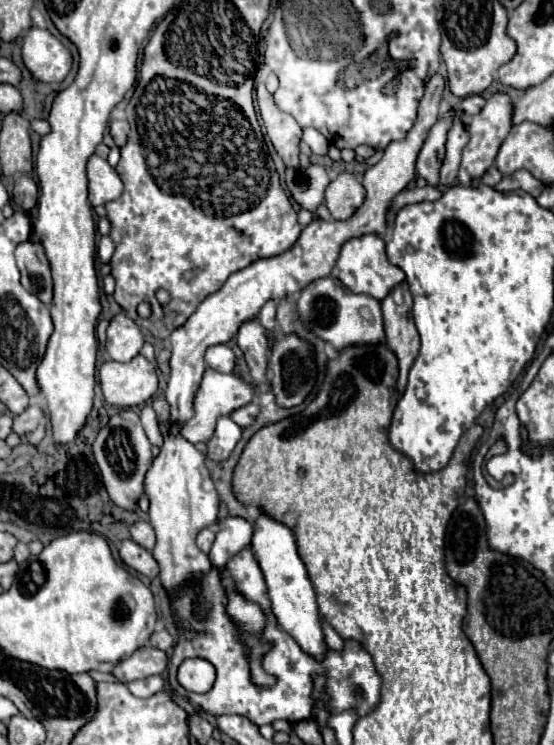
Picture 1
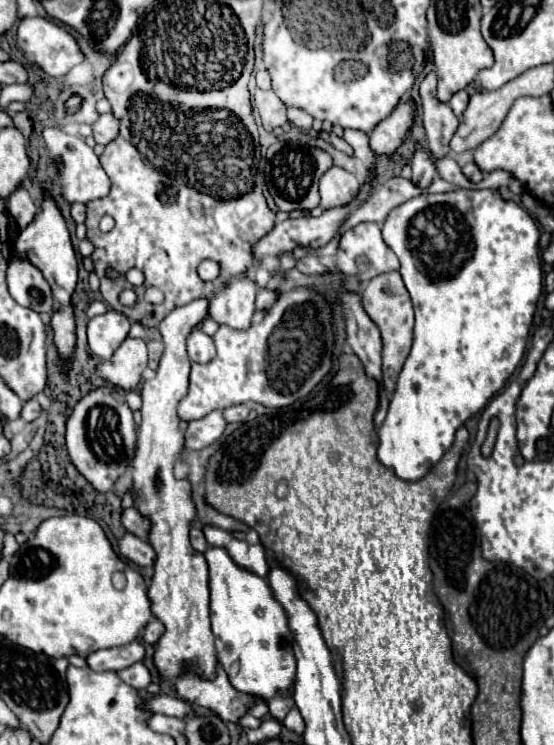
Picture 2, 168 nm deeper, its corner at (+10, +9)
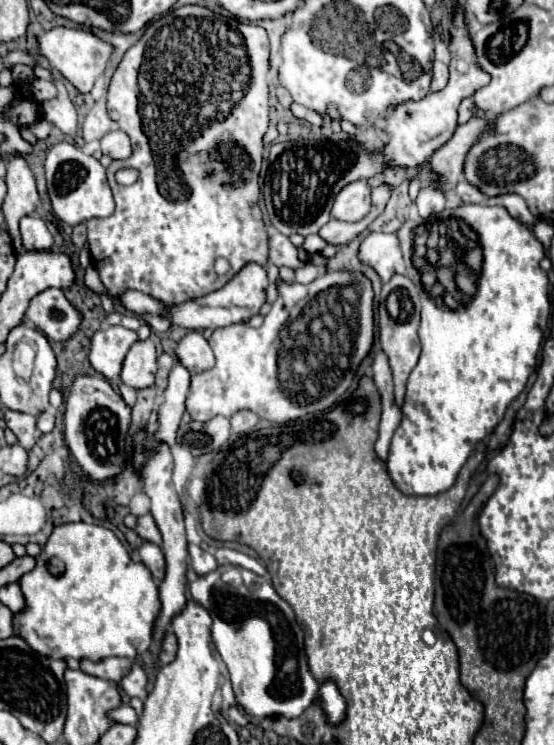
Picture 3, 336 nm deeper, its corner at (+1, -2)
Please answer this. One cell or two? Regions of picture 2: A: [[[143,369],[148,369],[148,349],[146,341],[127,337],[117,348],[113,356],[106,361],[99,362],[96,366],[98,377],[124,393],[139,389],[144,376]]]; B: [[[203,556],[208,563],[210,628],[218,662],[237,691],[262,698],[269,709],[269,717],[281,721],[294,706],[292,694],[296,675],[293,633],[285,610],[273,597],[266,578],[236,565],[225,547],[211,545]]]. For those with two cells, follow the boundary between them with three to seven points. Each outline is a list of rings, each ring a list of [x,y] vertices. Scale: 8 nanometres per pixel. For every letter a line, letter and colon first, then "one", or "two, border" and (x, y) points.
A: one
B: one

